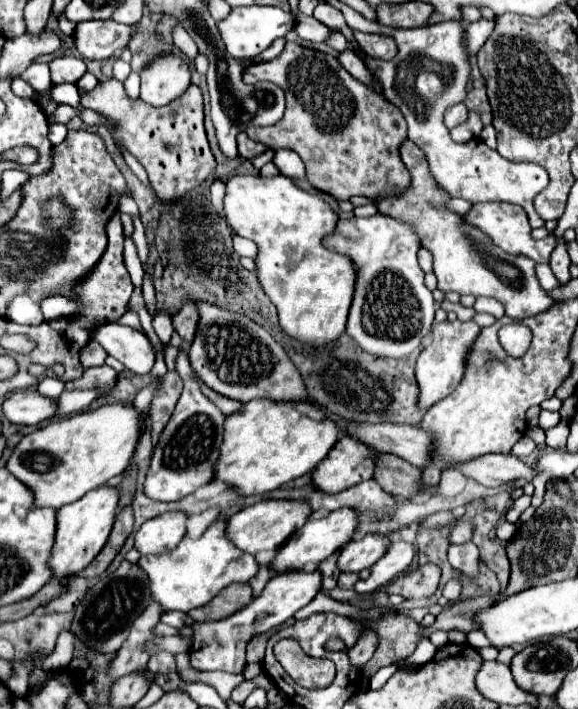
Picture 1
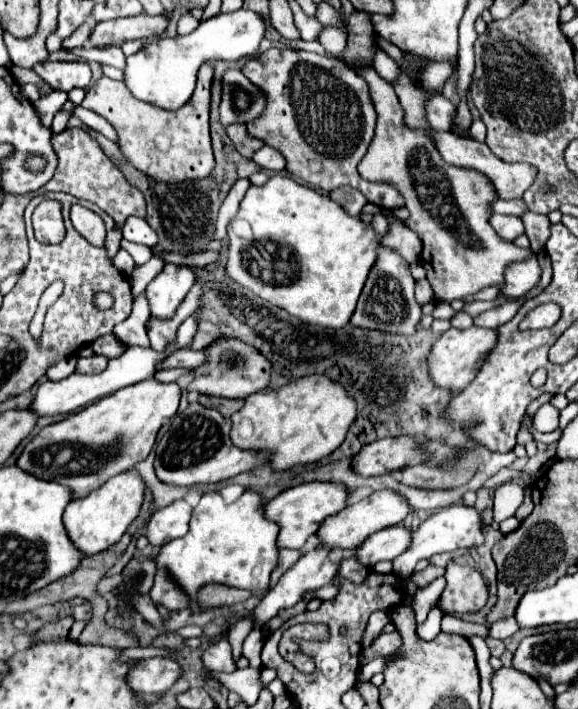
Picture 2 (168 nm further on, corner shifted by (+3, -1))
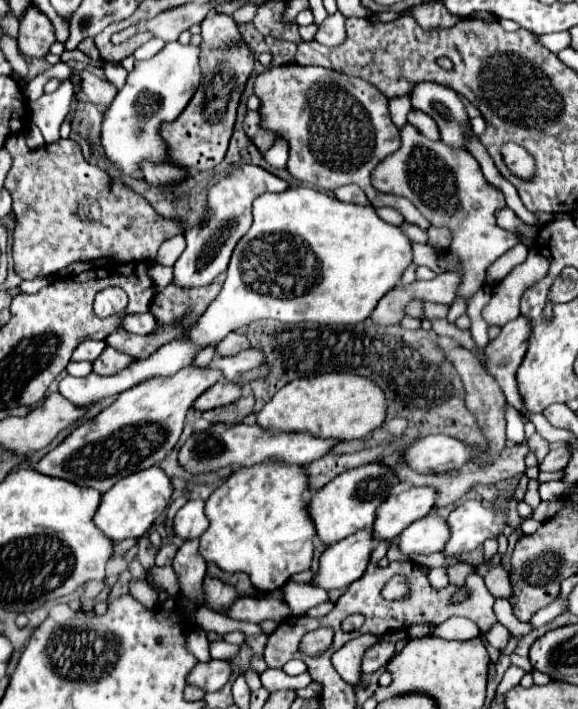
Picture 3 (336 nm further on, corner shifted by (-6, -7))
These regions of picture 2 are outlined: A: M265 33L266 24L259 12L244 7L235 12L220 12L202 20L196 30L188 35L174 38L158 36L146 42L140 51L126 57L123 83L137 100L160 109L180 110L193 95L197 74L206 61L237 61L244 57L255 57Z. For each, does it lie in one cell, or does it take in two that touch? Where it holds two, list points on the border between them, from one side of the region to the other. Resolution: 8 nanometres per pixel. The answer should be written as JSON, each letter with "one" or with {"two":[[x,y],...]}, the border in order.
{"A":"one"}

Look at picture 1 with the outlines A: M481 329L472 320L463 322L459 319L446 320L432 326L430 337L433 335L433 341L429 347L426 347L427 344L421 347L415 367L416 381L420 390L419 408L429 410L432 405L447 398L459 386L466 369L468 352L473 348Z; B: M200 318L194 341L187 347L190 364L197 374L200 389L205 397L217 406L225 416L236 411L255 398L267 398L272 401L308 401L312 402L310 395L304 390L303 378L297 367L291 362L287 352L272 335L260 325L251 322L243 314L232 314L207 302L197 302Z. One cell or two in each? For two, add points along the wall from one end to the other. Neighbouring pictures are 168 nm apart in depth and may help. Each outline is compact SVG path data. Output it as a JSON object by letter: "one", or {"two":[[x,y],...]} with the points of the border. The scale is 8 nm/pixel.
{"A":"one","B":{"two":[[199,380],[213,390],[243,403]]}}

